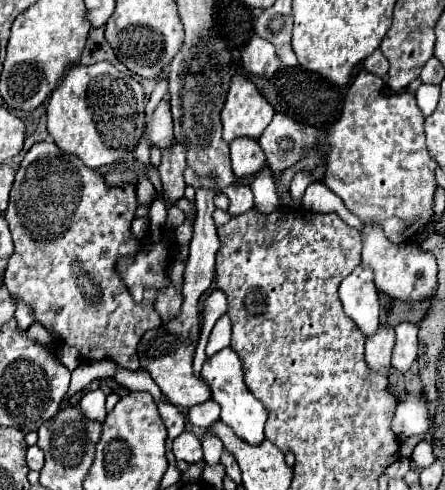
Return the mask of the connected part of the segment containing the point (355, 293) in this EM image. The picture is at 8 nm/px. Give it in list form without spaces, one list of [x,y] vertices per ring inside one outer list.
[[[357,267],[349,277],[343,279],[339,297],[347,317],[355,321],[363,335],[373,335],[379,325],[379,293],[373,285],[373,273]]]

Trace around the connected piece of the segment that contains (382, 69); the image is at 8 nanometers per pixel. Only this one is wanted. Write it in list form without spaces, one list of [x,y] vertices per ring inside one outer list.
[[[380,48],[364,60],[364,68],[382,77],[388,73],[389,63]]]

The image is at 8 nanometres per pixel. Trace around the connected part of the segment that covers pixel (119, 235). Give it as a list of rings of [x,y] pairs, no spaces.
[[[53,141],[35,143],[23,157],[9,197],[5,219],[9,223],[15,251],[5,271],[5,287],[11,297],[25,303],[33,311],[35,323],[41,323],[61,343],[75,347],[81,359],[111,359],[117,365],[137,371],[137,343],[145,331],[161,325],[161,317],[153,309],[155,295],[145,293],[143,301],[133,303],[125,283],[115,271],[115,263],[123,255],[135,255],[139,241],[131,235],[131,221],[137,209],[135,189],[107,187],[97,171],[85,167],[77,157],[57,149]]]

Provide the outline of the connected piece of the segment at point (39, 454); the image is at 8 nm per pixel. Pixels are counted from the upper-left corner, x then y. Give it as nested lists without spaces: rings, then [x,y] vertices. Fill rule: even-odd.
[[[37,445],[29,447],[29,449],[27,449],[27,455],[25,455],[25,461],[27,461],[27,467],[29,467],[29,469],[39,471],[39,469],[43,467],[43,451],[41,451]]]

